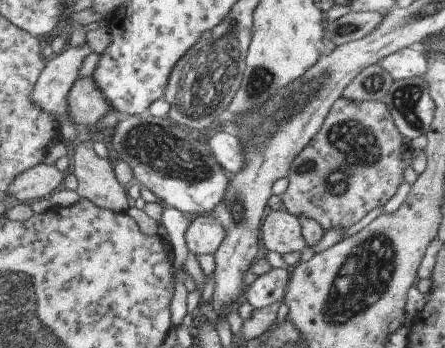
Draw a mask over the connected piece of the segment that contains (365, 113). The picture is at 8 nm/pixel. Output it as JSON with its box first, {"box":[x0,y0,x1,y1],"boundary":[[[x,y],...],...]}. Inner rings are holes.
{"box":[282,97,408,230],"boundary":[[[339,97],[319,132],[294,160],[290,187],[282,196],[286,208],[296,216],[315,219],[323,230],[357,224],[395,194],[408,165],[399,156],[403,144],[405,137],[382,100],[356,103]]]}

